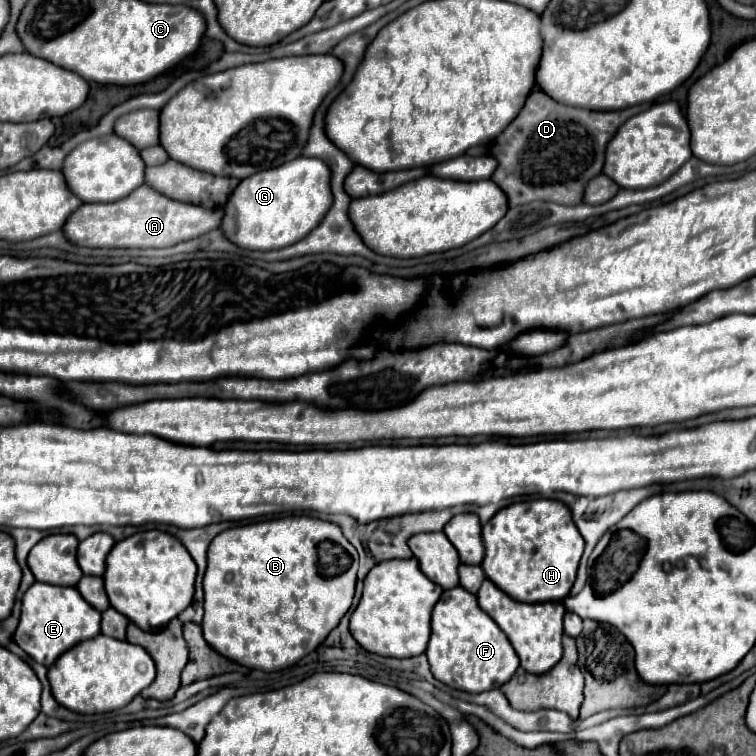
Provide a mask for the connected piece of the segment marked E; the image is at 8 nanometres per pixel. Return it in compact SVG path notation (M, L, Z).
M35 582L23 596L21 620L13 638L19 648L23 648L35 662L49 668L65 650L69 650L77 642L97 636L99 626L101 614L93 606L89 606L75 588Z

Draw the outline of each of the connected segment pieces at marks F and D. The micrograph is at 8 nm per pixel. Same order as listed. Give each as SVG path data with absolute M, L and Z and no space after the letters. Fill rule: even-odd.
M461 586L445 590L433 608L431 640L425 650L433 676L457 690L483 692L503 686L519 668L519 656L499 626L479 608L477 598Z
M533 90L517 118L487 146L487 154L497 160L497 170L491 180L507 194L511 208L535 200L565 206L581 204L585 184L601 174L607 142L623 122L649 106L651 104L619 112L593 112L559 104L545 92Z

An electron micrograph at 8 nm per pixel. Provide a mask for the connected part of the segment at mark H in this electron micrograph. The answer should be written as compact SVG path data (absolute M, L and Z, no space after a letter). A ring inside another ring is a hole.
M529 500L517 502L503 510L499 510L485 526L483 526L483 544L485 544L485 560L483 572L485 576L495 582L505 594L519 602L549 602L549 600L563 600L577 576L577 566L583 556L583 538L571 518L571 510L557 500Z

